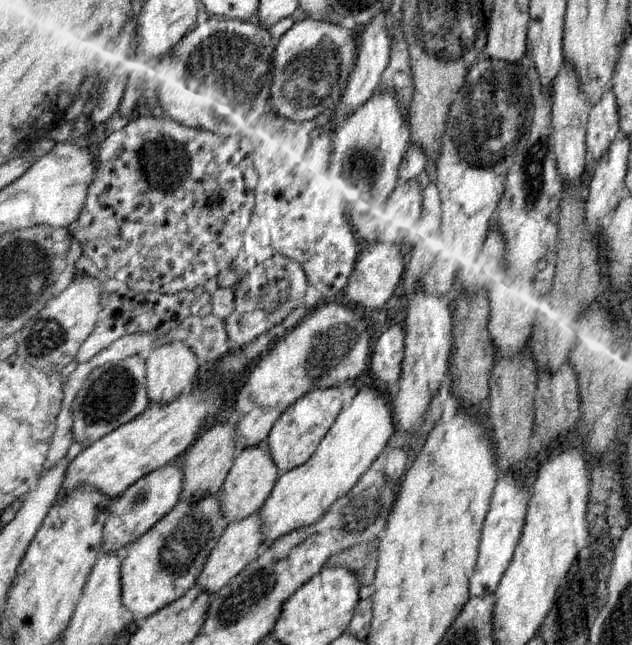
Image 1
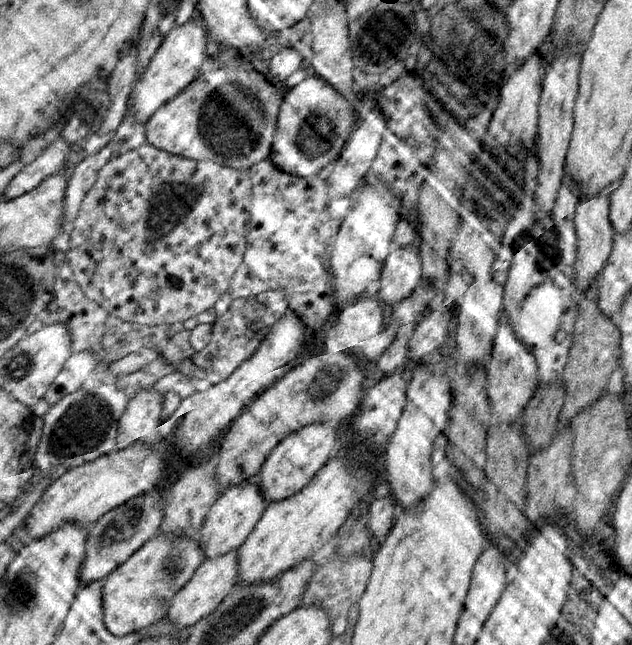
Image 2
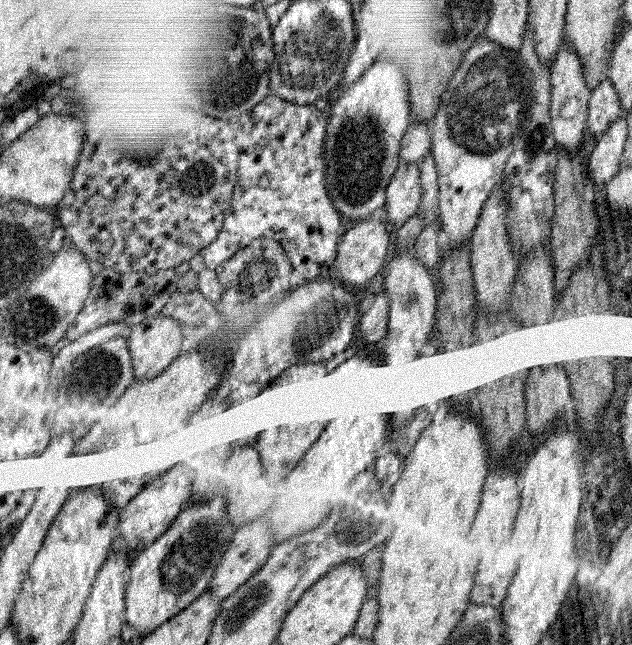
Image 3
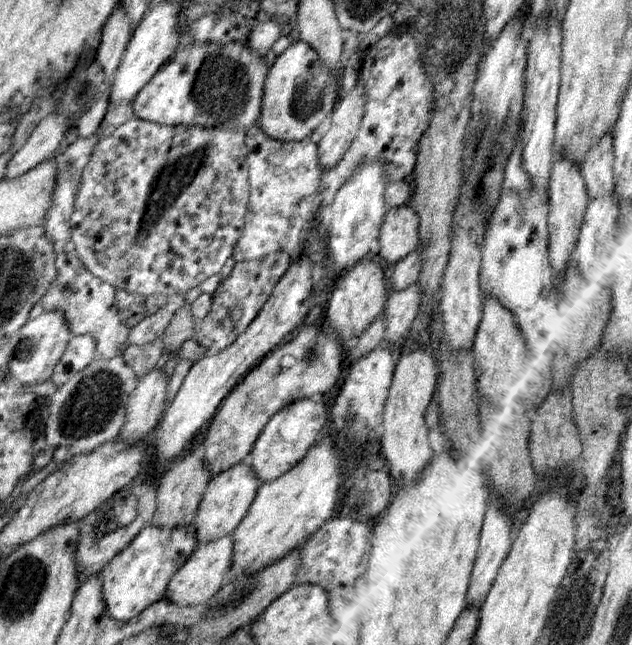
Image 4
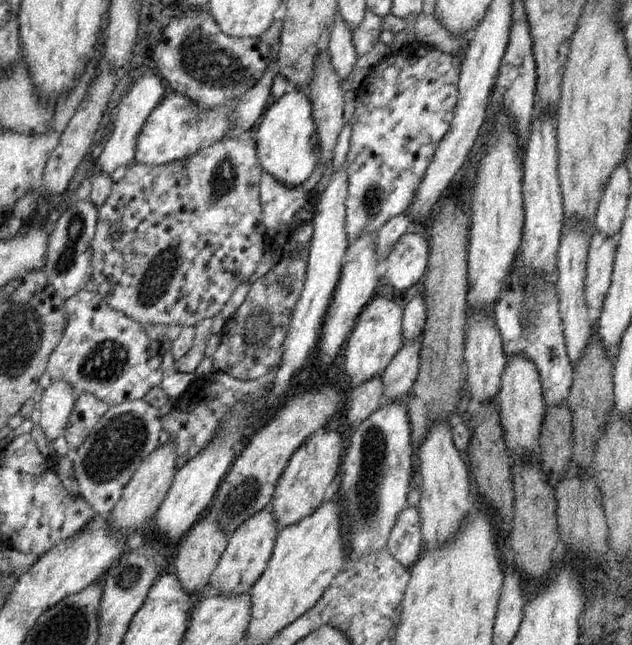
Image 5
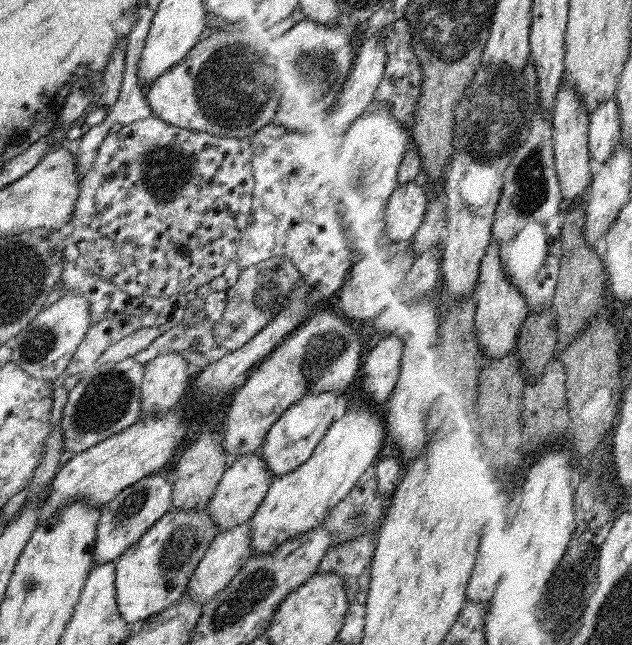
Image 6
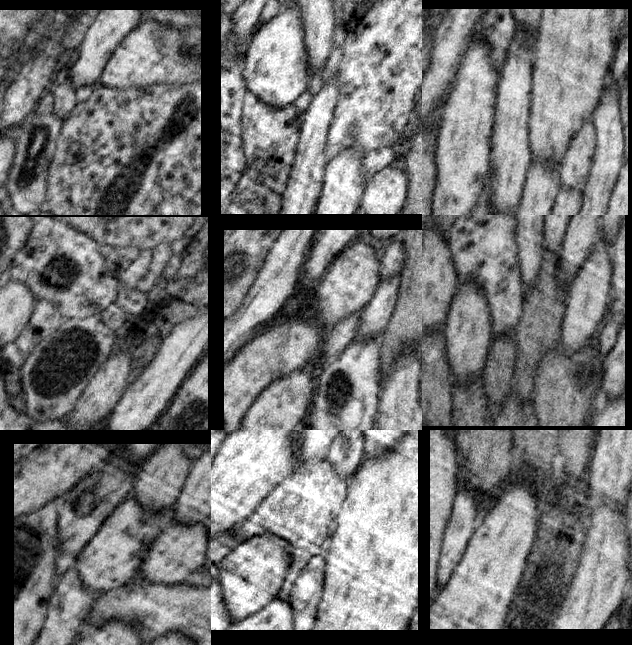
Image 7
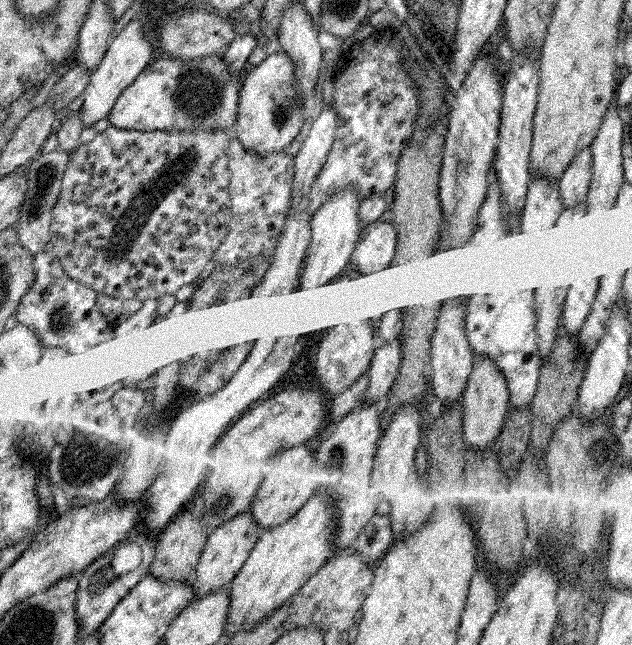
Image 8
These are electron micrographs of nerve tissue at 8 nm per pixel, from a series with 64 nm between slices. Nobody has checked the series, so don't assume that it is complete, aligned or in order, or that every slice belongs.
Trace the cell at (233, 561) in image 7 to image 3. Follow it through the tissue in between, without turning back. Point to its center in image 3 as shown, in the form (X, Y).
(327, 614)

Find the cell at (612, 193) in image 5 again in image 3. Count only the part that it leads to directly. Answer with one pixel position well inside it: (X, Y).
(604, 110)

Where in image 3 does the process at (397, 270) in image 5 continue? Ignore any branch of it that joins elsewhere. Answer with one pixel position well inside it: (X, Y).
(403, 196)

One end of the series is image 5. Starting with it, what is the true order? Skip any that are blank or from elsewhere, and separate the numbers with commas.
5, 7, 8, 4, 2, 6, 1, 3

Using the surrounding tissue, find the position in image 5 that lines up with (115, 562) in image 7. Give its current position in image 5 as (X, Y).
(164, 634)

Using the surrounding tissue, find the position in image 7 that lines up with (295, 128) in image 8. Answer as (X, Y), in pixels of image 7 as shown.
(308, 77)

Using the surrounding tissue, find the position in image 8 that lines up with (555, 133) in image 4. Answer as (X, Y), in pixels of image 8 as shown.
(532, 140)

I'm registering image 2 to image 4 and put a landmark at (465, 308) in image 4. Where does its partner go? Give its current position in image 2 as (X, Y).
(481, 346)

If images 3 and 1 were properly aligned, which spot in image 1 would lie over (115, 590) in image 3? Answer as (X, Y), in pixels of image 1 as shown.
(111, 573)

